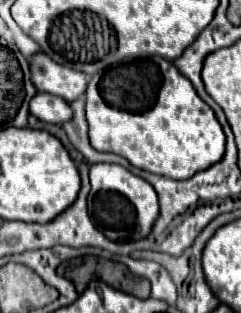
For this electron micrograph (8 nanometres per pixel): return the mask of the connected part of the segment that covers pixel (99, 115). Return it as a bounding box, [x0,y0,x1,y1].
[85,57,225,179]

